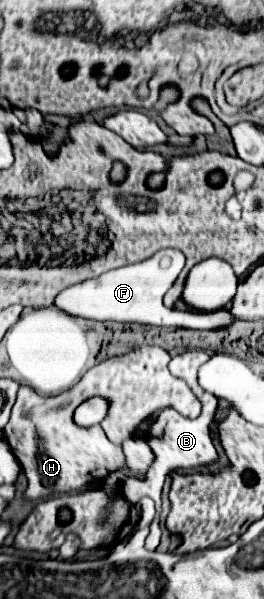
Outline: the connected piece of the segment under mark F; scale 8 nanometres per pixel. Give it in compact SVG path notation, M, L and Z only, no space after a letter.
M159 250L149 260L129 264L123 268L115 268L97 278L91 278L91 280L65 288L55 298L55 306L71 316L99 320L99 322L111 320L111 322L135 322L135 324L165 326L163 294L173 285L182 271L185 261L186 258L180 250Z

